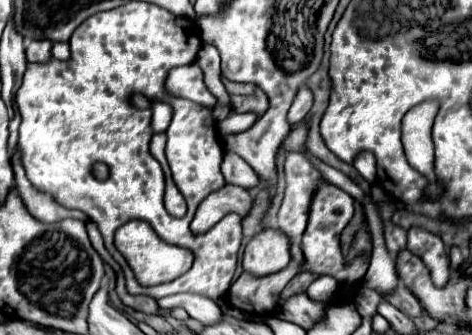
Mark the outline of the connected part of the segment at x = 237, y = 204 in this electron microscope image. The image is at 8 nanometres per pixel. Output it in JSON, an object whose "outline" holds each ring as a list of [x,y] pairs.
{"outline":[[[224,186],[218,192],[212,192],[196,210],[196,216],[190,224],[194,234],[202,234],[212,228],[224,214],[236,212],[240,216],[248,214],[252,208],[252,196],[238,186]]]}

